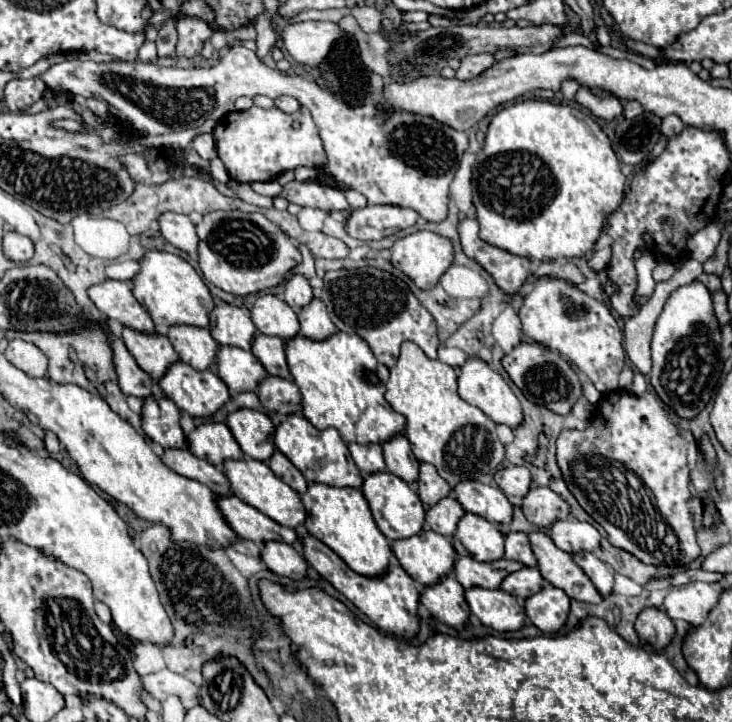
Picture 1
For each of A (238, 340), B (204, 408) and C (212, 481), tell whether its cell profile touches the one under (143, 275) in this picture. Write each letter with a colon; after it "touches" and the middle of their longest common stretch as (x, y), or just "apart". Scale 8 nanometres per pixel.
A: touches (208, 316)
B: apart
C: apart

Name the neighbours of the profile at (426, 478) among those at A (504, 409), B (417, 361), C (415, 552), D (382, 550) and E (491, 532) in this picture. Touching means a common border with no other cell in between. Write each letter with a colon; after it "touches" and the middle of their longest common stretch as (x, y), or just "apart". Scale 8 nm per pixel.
A: apart
B: touches (437, 473)
C: apart
D: apart
E: apart

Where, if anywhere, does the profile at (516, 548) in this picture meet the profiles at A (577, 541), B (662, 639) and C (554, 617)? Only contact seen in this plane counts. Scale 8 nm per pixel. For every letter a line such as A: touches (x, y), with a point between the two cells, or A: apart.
A: apart
B: apart
C: apart

